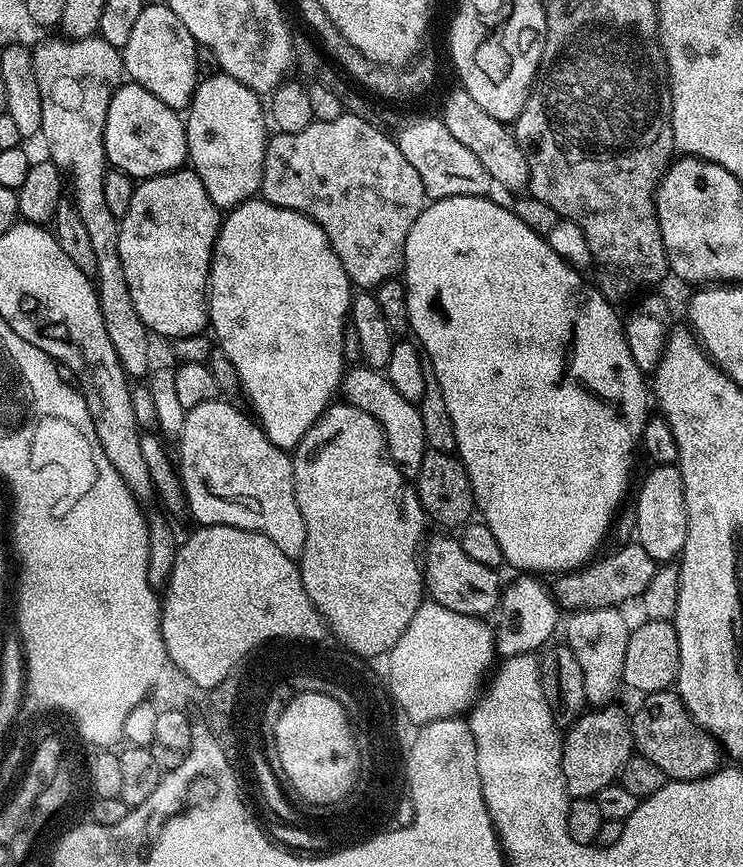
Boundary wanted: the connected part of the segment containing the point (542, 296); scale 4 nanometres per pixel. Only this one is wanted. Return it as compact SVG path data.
M451 196L445 200L431 201L424 209L422 214L418 214L418 218L414 222L414 226L410 226L410 234L406 238L406 250L404 251L404 267L402 269L402 279L404 288L408 291L408 323L410 325L411 335L414 337L415 343L422 349L423 355L426 357L426 363L432 367L432 373L436 375L438 386L442 386L442 398L446 398L446 410L450 410L450 422L454 422L454 438L456 439L455 455L463 464L466 474L472 483L472 498L475 507L482 515L482 522L486 526L490 526L491 533L494 538L498 538L498 546L502 546L502 554L505 561L510 565L513 564L516 568L521 568L519 571L524 574L540 574L536 572L552 572L551 574L565 574L573 570L580 570L585 567L597 555L596 551L600 548L600 543L604 540L604 535L608 532L608 527L612 524L612 519L616 516L616 511L620 508L620 503L624 500L624 495L628 492L628 479L632 476L632 455L638 452L640 435L644 429L644 423L650 418L648 412L648 400L650 404L650 388L646 383L646 376L640 370L637 362L634 362L634 357L630 352L630 346L627 345L627 334L625 332L625 321L620 321L617 305L611 300L607 300L595 283L583 280L581 273L573 268L571 264L565 262L553 249L549 246L545 237L538 235L534 230L530 230L530 226L526 226L526 222L522 222L514 215L511 207L500 204L495 204L492 198L482 196Z

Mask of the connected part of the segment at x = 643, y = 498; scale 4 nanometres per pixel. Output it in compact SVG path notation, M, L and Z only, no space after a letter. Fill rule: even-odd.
M657 464L649 467L644 481L640 484L640 493L636 496L636 536L635 543L650 554L650 558L657 562L672 562L683 553L686 542L686 494L682 474L676 464Z

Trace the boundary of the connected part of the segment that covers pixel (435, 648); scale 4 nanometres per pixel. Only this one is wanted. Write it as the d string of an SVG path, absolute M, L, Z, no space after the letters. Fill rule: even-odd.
M431 602L416 611L408 635L392 656L392 688L416 720L436 716L451 720L467 710L492 646L494 650L493 629L484 623L481 617L458 614Z

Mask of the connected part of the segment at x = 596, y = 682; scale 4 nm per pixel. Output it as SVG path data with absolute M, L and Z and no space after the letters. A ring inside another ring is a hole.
M619 607L587 608L584 612L573 612L568 619L568 640L566 646L578 658L582 666L582 682L586 686L586 698L592 706L608 706L619 694L624 684L624 663L626 662L627 640L630 624L624 621Z

